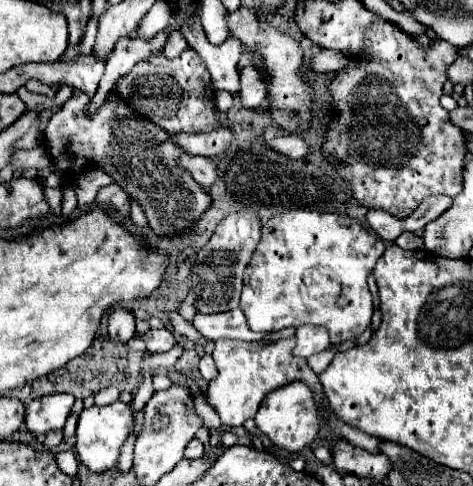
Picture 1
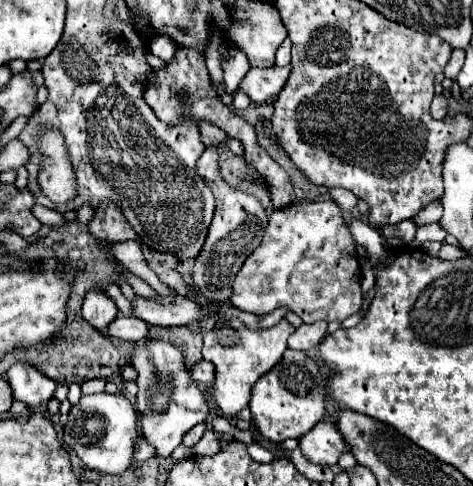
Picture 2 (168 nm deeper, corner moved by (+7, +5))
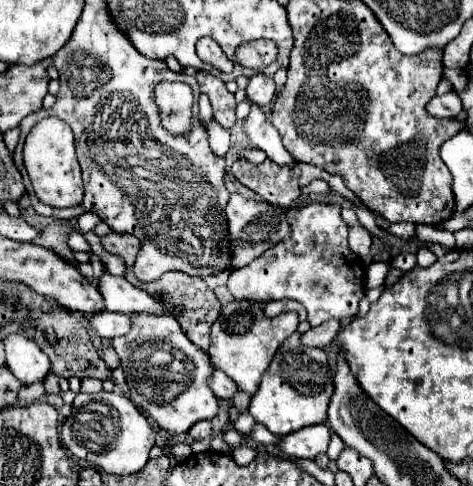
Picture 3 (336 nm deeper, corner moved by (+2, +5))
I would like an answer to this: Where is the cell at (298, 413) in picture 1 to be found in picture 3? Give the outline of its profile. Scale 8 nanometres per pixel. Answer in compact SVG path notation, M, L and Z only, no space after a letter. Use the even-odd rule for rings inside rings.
M294 332L282 342L274 354L272 364L266 368L258 392L250 400L250 414L256 422L264 424L272 434L284 436L304 426L320 424L326 420L328 402L334 392L328 356L322 348L308 348L300 342L300 332Z

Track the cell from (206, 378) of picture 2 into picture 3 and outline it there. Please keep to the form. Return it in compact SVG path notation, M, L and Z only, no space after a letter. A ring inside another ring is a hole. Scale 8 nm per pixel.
M214 370L212 378L210 378L210 388L212 392L222 398L222 400L232 400L232 396L238 392L238 386L234 384L234 380L230 380L224 372Z

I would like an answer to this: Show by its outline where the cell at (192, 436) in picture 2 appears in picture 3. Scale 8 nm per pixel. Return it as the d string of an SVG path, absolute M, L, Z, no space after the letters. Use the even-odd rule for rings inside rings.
M202 420L202 422L194 424L194 426L186 432L186 436L190 436L190 438L192 438L192 440L196 440L196 442L210 438L210 434L212 434L212 424L210 424L210 422L206 422L206 420Z

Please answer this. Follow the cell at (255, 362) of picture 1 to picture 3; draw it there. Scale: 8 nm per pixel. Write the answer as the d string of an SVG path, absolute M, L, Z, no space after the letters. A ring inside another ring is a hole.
M232 300L222 308L218 320L214 322L212 344L208 348L208 354L212 364L218 370L226 372L238 384L240 390L254 394L258 390L260 376L268 368L272 356L296 328L298 328L296 312L286 312L268 318L260 304L254 304L250 300Z

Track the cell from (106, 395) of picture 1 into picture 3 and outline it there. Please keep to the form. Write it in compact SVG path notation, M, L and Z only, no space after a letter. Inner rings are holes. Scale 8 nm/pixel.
M82 378L80 380L80 392L86 392L86 394L96 394L102 390L102 382L96 380L96 378Z

